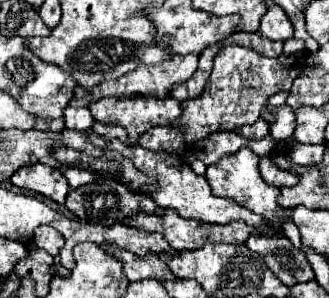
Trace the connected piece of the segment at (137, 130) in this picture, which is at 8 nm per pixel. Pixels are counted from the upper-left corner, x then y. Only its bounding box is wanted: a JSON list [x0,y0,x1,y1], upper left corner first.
[88,96,182,144]

